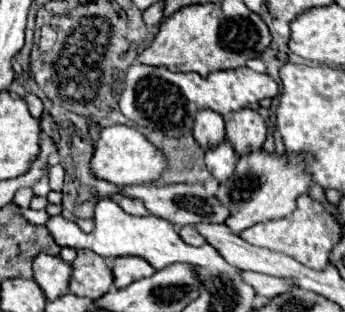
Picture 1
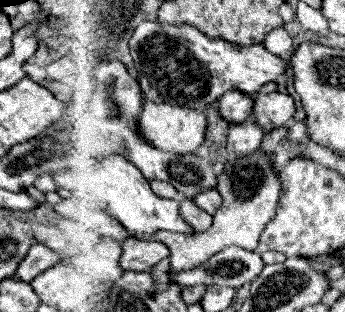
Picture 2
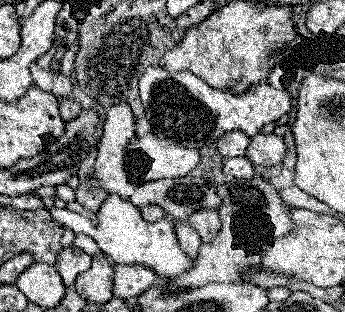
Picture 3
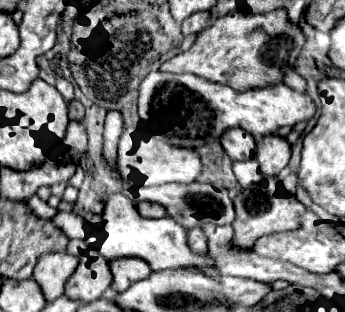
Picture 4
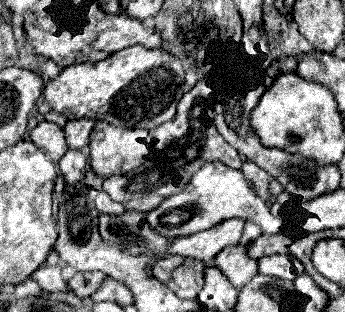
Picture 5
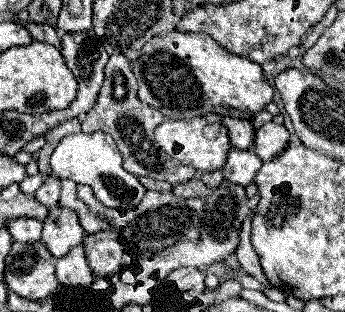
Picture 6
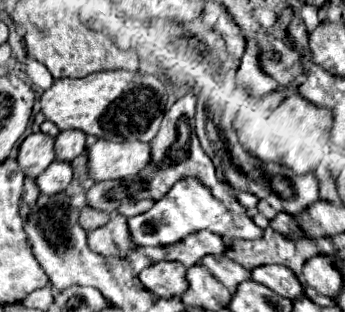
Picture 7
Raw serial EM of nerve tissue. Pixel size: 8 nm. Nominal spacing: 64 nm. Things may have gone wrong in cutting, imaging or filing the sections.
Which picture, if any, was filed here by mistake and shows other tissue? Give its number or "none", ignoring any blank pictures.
none

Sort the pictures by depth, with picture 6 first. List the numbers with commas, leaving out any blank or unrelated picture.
6, 5, 7, 2, 3, 4, 1

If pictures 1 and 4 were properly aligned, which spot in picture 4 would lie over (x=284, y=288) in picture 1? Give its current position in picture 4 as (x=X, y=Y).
(x=282, y=289)

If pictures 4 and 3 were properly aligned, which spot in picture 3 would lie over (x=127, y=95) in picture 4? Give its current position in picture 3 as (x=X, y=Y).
(x=129, y=92)

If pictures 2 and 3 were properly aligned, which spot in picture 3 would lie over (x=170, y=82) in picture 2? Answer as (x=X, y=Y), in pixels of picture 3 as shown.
(x=175, y=124)

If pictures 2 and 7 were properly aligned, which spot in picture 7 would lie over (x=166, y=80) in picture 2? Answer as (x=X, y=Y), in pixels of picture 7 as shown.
(x=138, y=123)

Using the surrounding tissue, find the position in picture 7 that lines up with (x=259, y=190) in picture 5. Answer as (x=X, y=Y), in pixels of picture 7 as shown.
(x=235, y=200)

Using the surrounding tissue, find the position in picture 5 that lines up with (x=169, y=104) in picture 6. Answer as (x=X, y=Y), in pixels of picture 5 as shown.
(x=142, y=114)

